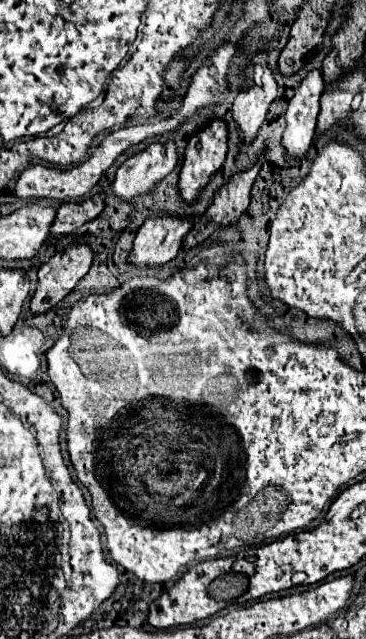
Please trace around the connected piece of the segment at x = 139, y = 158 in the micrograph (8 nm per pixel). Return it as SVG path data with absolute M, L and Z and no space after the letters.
M153 143L139 155L129 157L115 175L113 195L131 201L139 195L151 195L153 187L163 181L177 165L177 149L173 143Z

